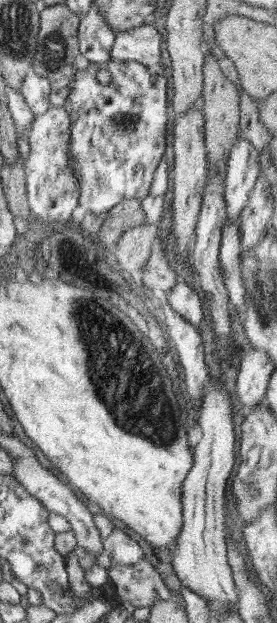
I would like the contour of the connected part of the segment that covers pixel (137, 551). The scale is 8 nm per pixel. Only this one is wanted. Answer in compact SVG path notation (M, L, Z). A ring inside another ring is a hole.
M117 528L104 539L103 547L112 564L135 565L144 559L144 551L138 542Z

